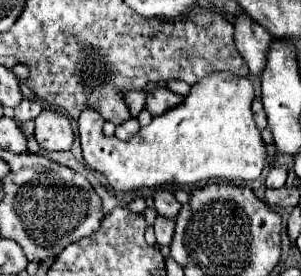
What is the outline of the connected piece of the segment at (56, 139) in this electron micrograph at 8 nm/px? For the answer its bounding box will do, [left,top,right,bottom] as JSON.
[35,109,73,151]

